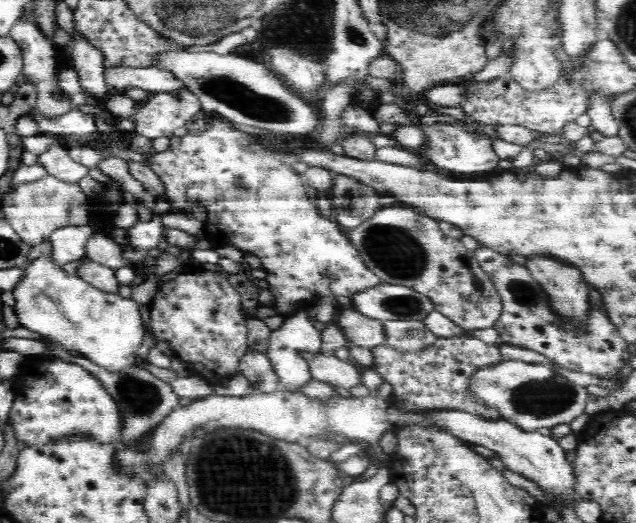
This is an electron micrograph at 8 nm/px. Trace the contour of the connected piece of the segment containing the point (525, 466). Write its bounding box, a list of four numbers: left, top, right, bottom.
[436,412,574,496]

